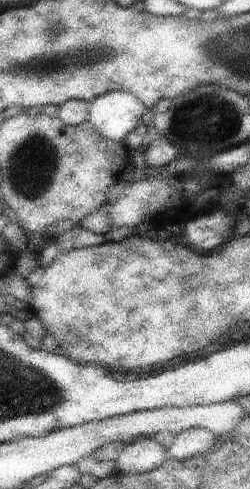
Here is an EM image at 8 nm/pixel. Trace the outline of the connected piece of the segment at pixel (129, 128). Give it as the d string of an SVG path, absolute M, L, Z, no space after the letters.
M112 91L91 101L88 120L104 137L124 143L142 124L142 114L146 111L146 106L134 95Z

